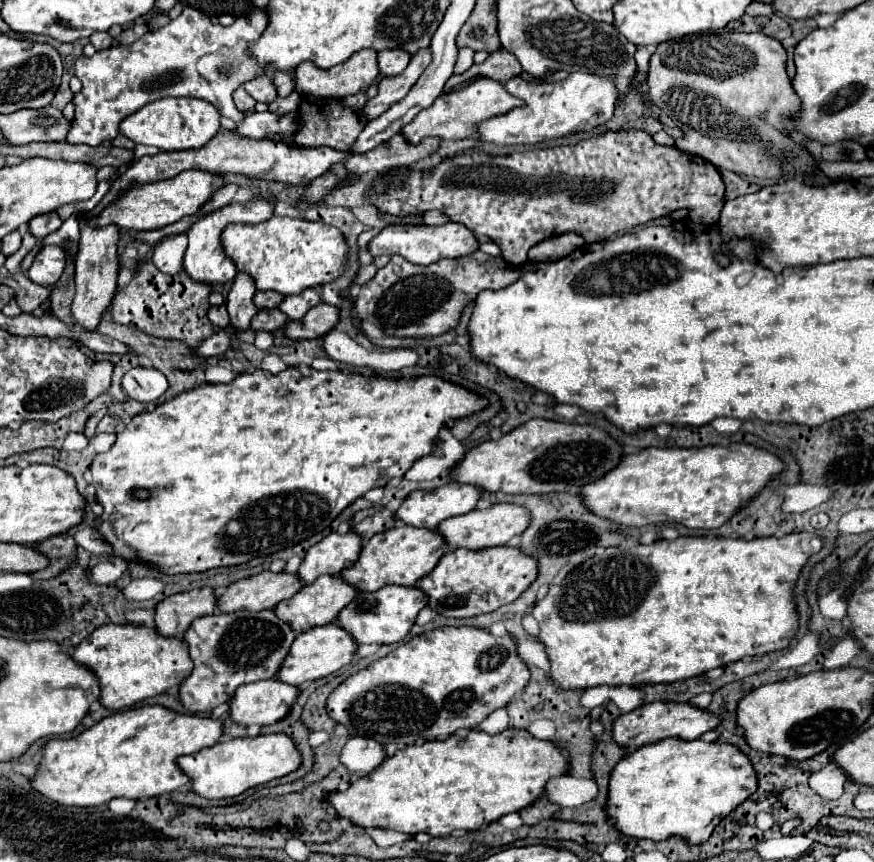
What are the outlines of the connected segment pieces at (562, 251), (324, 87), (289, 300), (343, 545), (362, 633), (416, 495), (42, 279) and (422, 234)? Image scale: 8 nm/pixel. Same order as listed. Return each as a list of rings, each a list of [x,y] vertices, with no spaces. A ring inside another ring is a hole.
[[[559,235],[553,239],[545,239],[543,243],[537,243],[529,251],[531,261],[557,261],[579,249],[585,241],[579,239],[579,235]]]
[[[367,49],[367,51],[357,51],[355,55],[351,55],[351,59],[347,59],[345,63],[339,63],[331,69],[321,69],[315,67],[315,63],[311,61],[303,61],[297,69],[297,83],[295,89],[299,93],[307,93],[307,95],[315,95],[315,97],[347,97],[347,95],[355,95],[359,91],[365,91],[373,85],[373,81],[379,75],[379,63],[377,63],[377,53]]]
[[[315,289],[311,291],[303,291],[301,295],[295,297],[285,297],[285,301],[279,305],[279,309],[289,317],[289,319],[303,319],[305,313],[315,307],[321,301],[321,297],[317,295]]]
[[[349,531],[345,535],[331,533],[329,537],[321,539],[307,551],[297,575],[305,585],[313,583],[321,575],[339,575],[343,569],[351,567],[359,559],[359,551],[361,551],[359,533],[355,531]]]
[[[387,585],[379,591],[363,591],[355,597],[355,603],[349,603],[339,617],[337,623],[355,637],[359,645],[363,643],[399,643],[403,641],[411,627],[415,625],[415,617],[421,609],[429,605],[427,595],[419,587],[403,587],[403,585]]]
[[[457,481],[433,491],[413,491],[397,509],[397,519],[413,527],[437,529],[441,521],[473,511],[481,499],[481,493],[481,487]]]
[[[47,245],[35,255],[33,265],[27,271],[27,277],[41,287],[53,287],[63,275],[65,263],[65,251],[59,245]]]
[[[399,223],[399,225],[389,225],[385,227],[371,243],[369,251],[373,257],[377,255],[401,255],[411,263],[417,265],[431,265],[441,259],[457,259],[463,255],[471,255],[479,249],[477,237],[463,225],[463,223],[443,223],[435,227],[427,227],[421,223]]]

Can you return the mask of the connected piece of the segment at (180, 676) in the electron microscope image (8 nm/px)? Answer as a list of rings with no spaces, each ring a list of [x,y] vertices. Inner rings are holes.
[[[131,623],[95,629],[75,647],[73,659],[95,671],[101,681],[99,701],[113,711],[133,707],[149,697],[165,693],[183,683],[193,671],[193,659],[189,657],[189,647],[183,639],[163,637],[155,627]]]

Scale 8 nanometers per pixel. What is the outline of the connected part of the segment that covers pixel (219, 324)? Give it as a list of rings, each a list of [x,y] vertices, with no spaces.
[[[221,305],[221,307],[211,307],[209,313],[207,313],[207,317],[209,317],[209,321],[213,323],[213,327],[217,327],[217,329],[225,329],[225,327],[229,325],[229,315],[227,315],[225,305]]]

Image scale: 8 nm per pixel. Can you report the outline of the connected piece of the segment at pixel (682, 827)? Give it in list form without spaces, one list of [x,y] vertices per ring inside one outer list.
[[[663,739],[659,743],[639,747],[619,761],[611,773],[607,813],[617,821],[617,829],[629,837],[661,841],[671,835],[681,835],[689,839],[689,843],[703,843],[723,817],[757,791],[757,783],[757,773],[749,757],[739,747],[731,747],[731,743]]]

